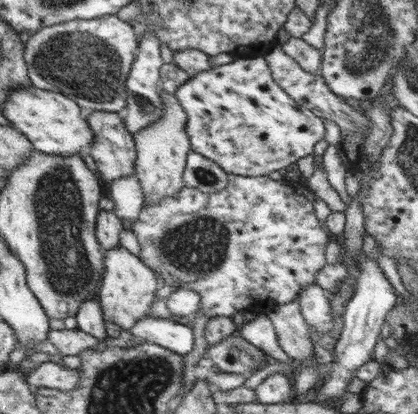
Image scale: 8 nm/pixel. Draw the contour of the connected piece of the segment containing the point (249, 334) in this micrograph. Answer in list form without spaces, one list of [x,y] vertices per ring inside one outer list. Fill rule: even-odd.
[[[268,315],[255,316],[252,321],[244,324],[244,326],[236,331],[240,331],[246,341],[256,345],[265,354],[268,354],[269,360],[274,360],[281,364],[296,365],[295,360],[289,357],[278,344],[274,326],[272,326]]]

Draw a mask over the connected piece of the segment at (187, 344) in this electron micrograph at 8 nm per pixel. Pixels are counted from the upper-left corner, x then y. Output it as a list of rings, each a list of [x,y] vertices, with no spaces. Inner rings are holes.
[[[144,316],[130,328],[130,332],[140,340],[160,345],[176,354],[188,354],[195,343],[189,322],[179,319]]]

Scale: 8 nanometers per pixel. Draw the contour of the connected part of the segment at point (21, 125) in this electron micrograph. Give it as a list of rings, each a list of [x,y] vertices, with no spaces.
[[[34,86],[12,90],[2,106],[2,114],[28,137],[35,150],[46,154],[60,154],[62,157],[82,155],[94,144],[94,131],[86,121],[86,111],[77,102],[53,91],[39,90]]]

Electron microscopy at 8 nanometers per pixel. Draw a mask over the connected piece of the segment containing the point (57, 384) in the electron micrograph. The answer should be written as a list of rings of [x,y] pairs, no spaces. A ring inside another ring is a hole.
[[[40,363],[34,370],[26,374],[28,385],[58,390],[74,390],[78,384],[78,369],[66,369],[57,363]]]

